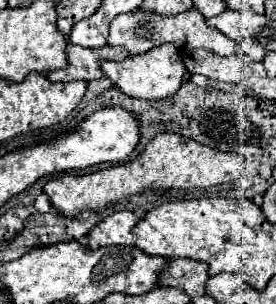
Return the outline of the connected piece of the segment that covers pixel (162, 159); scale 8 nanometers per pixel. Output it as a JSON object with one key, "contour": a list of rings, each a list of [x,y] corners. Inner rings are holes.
{"contour":[[[157,133],[135,161],[117,163],[109,169],[101,169],[95,175],[61,175],[45,183],[43,193],[49,197],[51,205],[63,217],[77,217],[83,211],[99,211],[105,205],[119,201],[123,197],[145,193],[145,191],[169,191],[169,189],[193,189],[193,187],[213,187],[219,183],[229,183],[241,177],[243,157],[237,153],[223,153],[205,147],[193,139],[185,139],[177,133]]]}

